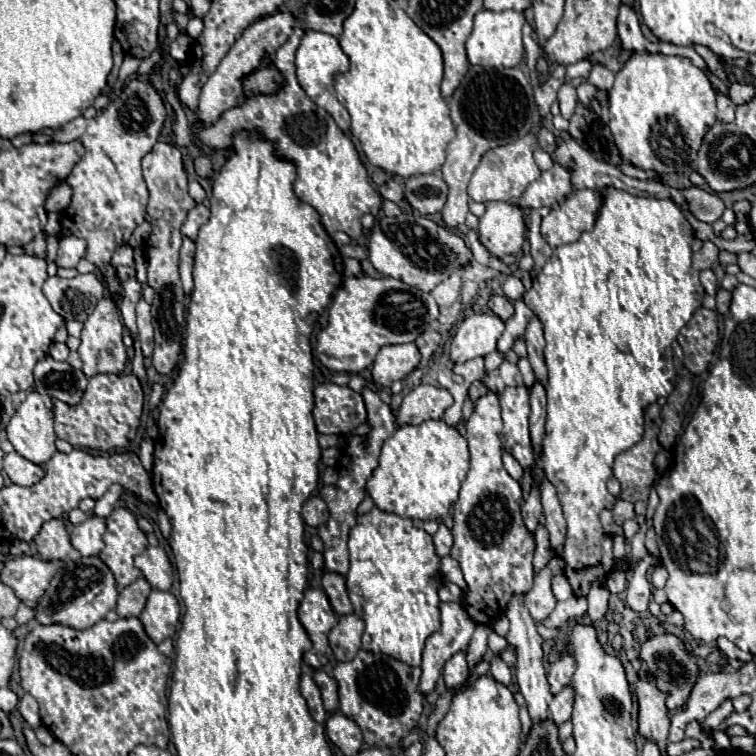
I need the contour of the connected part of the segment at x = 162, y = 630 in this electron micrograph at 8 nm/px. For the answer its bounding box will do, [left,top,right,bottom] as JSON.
[138,589,180,645]

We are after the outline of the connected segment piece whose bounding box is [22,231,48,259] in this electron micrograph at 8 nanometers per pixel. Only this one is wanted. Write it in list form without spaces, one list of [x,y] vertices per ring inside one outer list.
[[[40,231],[28,245],[22,247],[26,255],[34,255],[34,257],[42,257],[42,259],[48,259],[46,257],[46,233]]]

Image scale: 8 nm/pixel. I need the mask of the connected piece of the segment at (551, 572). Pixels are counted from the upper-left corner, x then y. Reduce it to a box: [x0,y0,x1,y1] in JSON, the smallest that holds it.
[524,557,564,621]

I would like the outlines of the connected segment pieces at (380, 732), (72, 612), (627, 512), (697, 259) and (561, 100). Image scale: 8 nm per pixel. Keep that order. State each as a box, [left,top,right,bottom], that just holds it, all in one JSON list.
[[334,651,424,747],[34,557,118,629],[612,499,636,525],[692,241,718,271],[558,83,576,119]]

